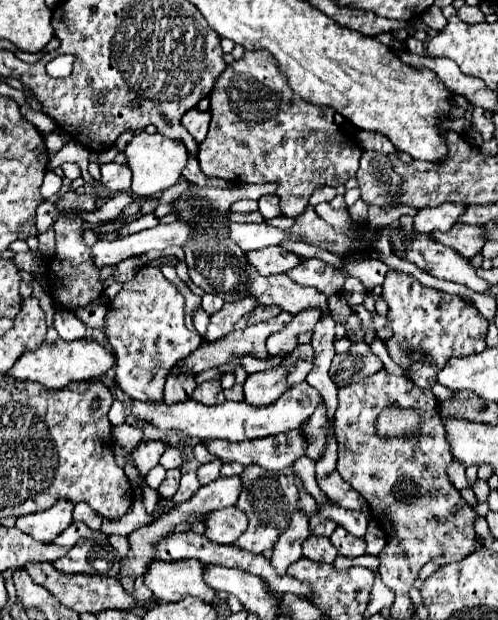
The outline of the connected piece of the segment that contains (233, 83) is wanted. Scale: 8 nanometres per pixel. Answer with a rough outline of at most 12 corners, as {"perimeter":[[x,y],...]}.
{"perimeter":[[267,53],[211,91],[201,171],[275,183],[285,217],[363,149]]}

